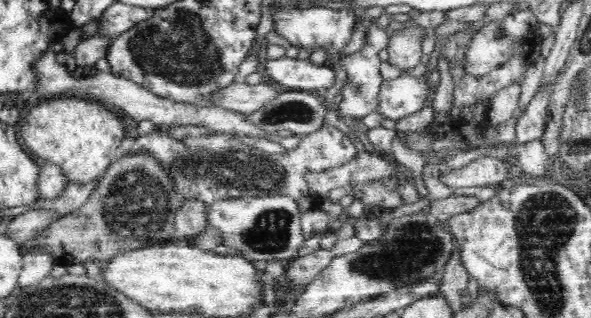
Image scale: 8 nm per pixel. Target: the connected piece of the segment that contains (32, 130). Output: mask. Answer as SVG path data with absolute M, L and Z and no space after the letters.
M70 93L43 101L32 107L19 119L18 131L28 148L43 160L62 166L71 183L90 183L102 177L122 152L122 139L128 136L126 125L110 111L106 104L90 99L80 99Z

